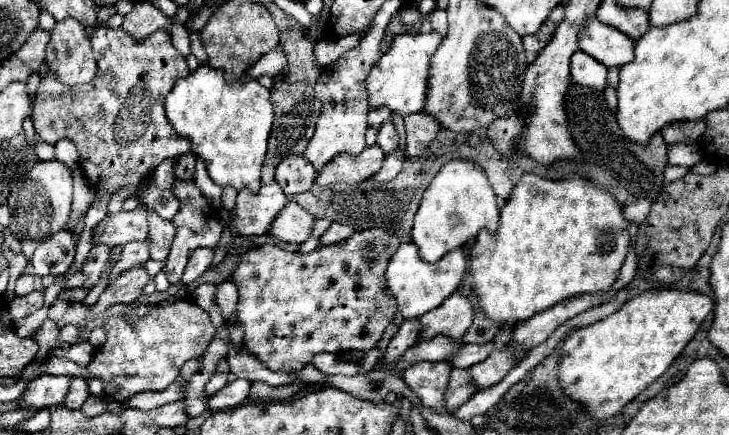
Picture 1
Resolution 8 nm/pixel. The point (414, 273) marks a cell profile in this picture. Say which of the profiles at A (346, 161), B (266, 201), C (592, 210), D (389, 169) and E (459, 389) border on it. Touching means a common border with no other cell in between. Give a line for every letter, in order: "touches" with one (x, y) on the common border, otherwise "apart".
A: apart
B: apart
C: touches (468, 259)
D: apart
E: apart

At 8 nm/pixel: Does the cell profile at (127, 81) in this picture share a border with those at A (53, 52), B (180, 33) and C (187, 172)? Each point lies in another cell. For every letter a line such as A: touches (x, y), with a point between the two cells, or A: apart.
A: touches (83, 83)
B: touches (174, 46)
C: touches (184, 154)

